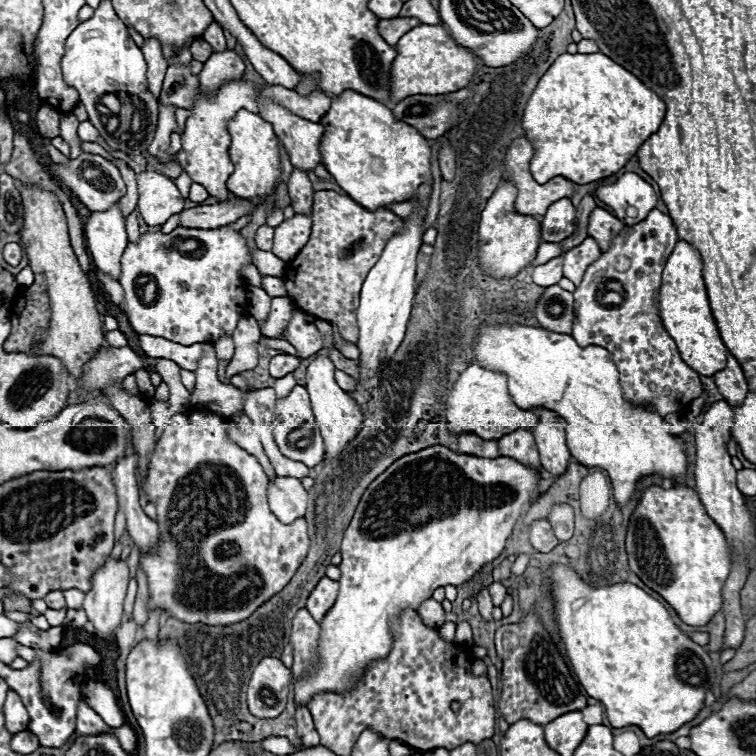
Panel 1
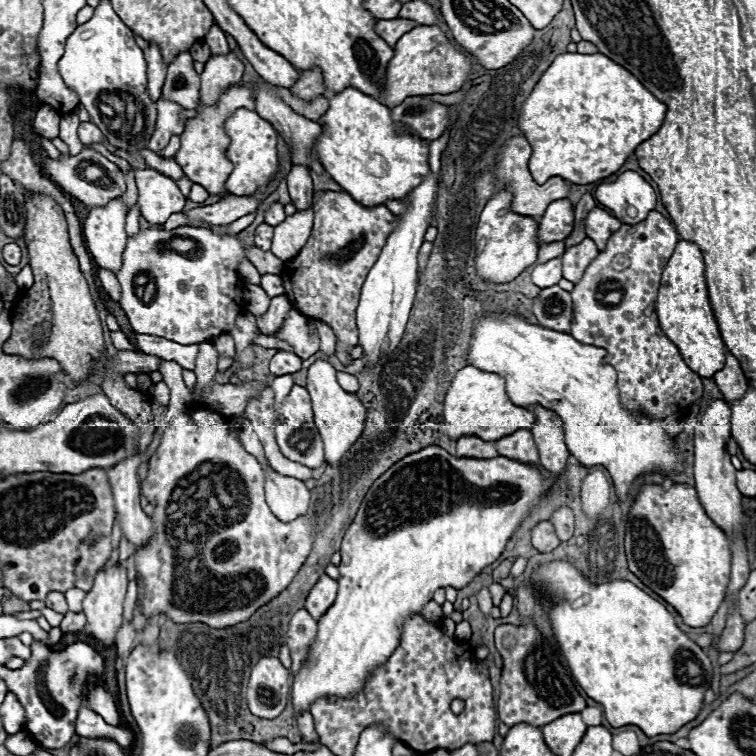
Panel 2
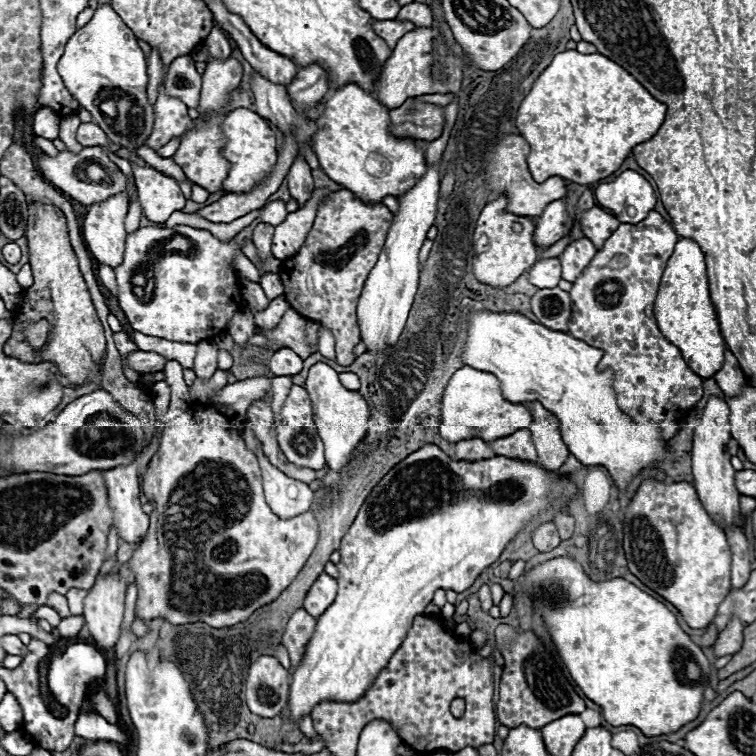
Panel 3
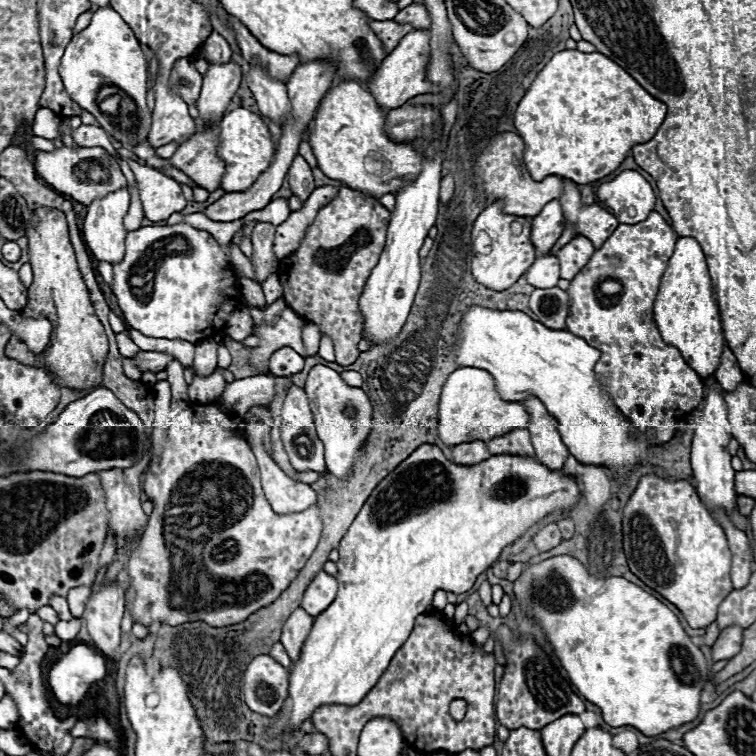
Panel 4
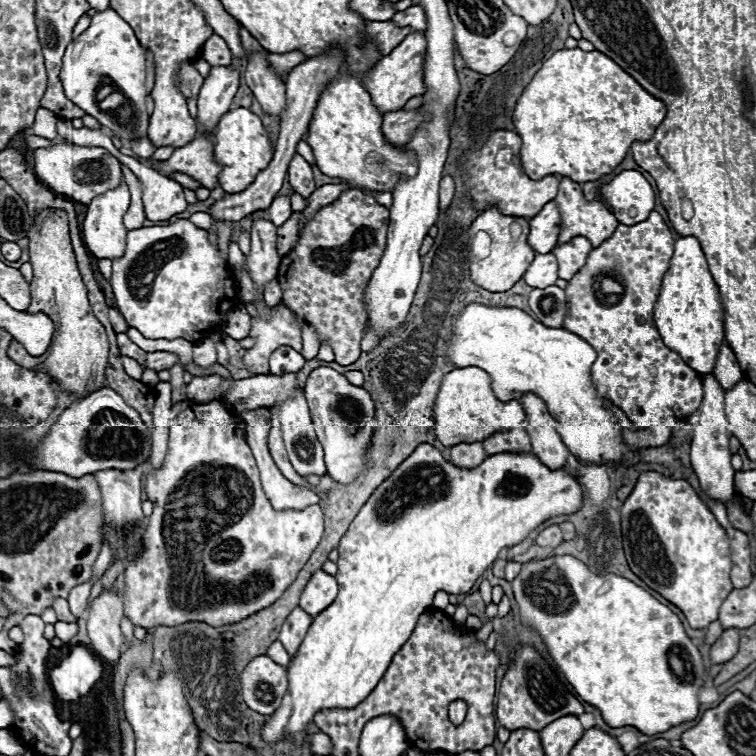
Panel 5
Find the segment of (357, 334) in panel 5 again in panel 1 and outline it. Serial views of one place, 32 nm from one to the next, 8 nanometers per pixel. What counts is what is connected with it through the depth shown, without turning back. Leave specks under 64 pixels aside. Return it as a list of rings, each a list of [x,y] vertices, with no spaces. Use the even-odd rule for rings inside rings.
[[[320,190],[314,192],[312,222],[314,226],[308,244],[290,262],[286,262],[284,284],[288,298],[304,314],[336,326],[344,342],[356,344],[356,306],[362,282],[368,270],[378,262],[388,238],[400,230],[402,218],[388,208],[368,210],[354,202],[348,194]]]

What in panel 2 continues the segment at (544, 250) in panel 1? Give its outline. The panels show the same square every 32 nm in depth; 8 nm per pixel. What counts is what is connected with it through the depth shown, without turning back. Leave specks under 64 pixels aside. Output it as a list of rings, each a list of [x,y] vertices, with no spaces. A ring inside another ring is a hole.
[[[564,240],[554,244],[544,244],[538,252],[538,262],[546,262],[548,258],[558,258],[562,254],[562,246],[564,246]]]

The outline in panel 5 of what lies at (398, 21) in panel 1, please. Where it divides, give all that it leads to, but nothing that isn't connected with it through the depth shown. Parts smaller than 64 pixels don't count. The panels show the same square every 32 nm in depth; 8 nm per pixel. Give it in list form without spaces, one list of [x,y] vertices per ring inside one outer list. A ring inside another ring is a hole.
[[[390,20],[388,22],[368,22],[366,24],[366,34],[376,42],[380,54],[390,54],[392,48],[396,48],[410,32],[412,32],[410,26],[398,28]]]

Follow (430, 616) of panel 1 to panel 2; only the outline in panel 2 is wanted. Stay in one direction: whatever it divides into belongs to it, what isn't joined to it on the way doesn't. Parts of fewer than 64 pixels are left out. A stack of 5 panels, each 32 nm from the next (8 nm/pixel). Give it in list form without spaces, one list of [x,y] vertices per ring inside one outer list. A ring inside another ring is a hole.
[[[430,600],[424,608],[422,608],[422,612],[420,612],[426,620],[430,620],[430,622],[444,622],[444,616],[442,616],[442,608],[434,602],[434,600]]]

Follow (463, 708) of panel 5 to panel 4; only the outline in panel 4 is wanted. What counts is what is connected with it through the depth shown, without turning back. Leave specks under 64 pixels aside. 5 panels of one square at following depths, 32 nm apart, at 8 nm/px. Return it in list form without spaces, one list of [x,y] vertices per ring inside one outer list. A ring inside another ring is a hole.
[[[456,699],[451,702],[449,712],[455,721],[461,721],[465,716],[466,709],[466,702],[462,699]]]

